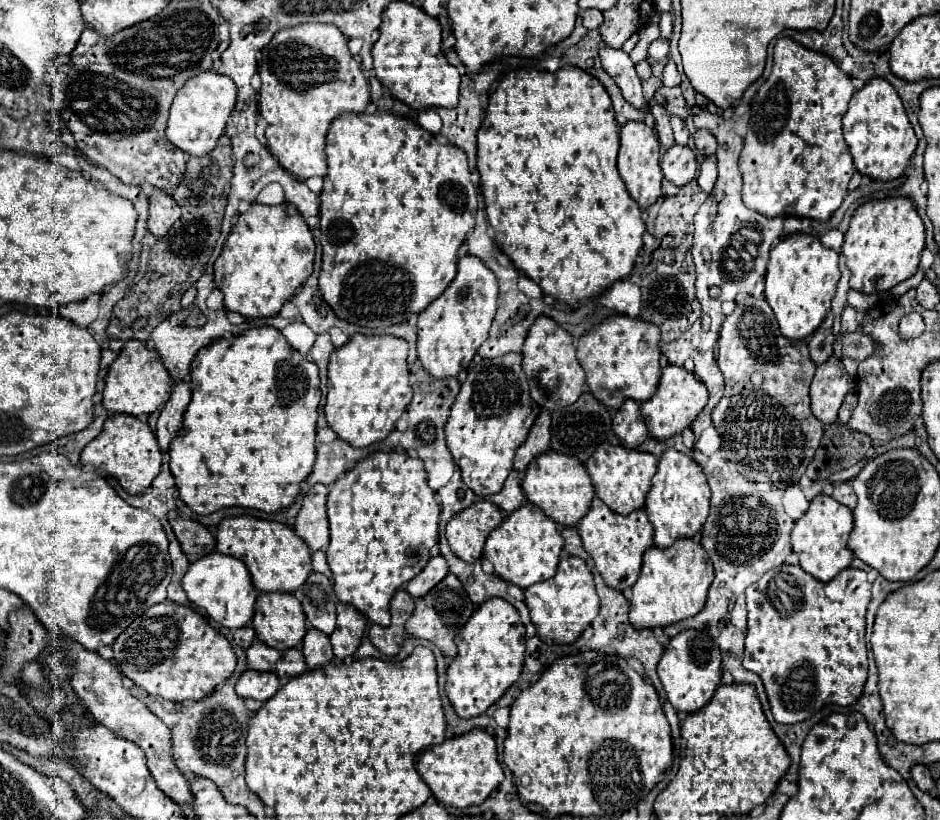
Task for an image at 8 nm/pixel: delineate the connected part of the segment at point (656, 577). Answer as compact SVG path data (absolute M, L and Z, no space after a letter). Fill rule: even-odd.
M679 537L671 547L649 547L643 555L643 567L637 583L631 587L629 621L637 629L665 627L697 615L707 601L707 589L713 581L713 563L705 549L689 537Z

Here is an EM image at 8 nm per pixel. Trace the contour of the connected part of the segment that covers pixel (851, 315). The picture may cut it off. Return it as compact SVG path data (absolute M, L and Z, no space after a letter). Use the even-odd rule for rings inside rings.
M845 307L843 315L841 315L841 333L847 333L847 331L855 331L859 327L857 319L855 319L855 309L853 307Z

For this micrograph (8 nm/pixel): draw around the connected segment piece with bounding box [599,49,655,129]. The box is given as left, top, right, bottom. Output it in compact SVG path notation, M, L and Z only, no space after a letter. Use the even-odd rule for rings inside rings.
M605 49L605 51L599 51L599 57L601 57L601 63L603 63L603 69L619 85L623 97L633 107L637 107L639 111L643 111L647 115L645 123L651 129L655 129L655 121L653 121L649 109L645 109L645 99L643 99L643 91L641 91L641 79L637 77L635 65L629 59L629 55L623 53L623 51L617 51L617 49Z

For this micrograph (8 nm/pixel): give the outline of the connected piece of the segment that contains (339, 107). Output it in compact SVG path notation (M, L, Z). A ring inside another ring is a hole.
M303 23L281 29L261 51L259 75L263 83L259 91L259 113L267 123L265 137L269 151L283 169L299 179L309 179L313 175L323 177L327 173L325 135L331 121L347 111L361 113L369 103L369 83L361 71L361 65L347 49L347 37L343 37L339 27L327 23Z

